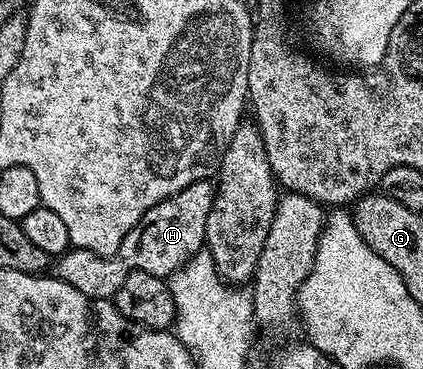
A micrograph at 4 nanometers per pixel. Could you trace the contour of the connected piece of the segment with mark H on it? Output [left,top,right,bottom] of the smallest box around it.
[53,179,215,300]

